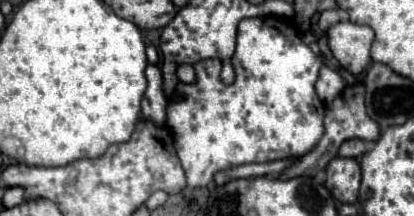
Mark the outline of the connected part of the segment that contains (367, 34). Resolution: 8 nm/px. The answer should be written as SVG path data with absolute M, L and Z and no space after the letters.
M339 22L327 30L327 42L333 56L351 74L363 72L371 62L371 44L375 32L369 26Z

